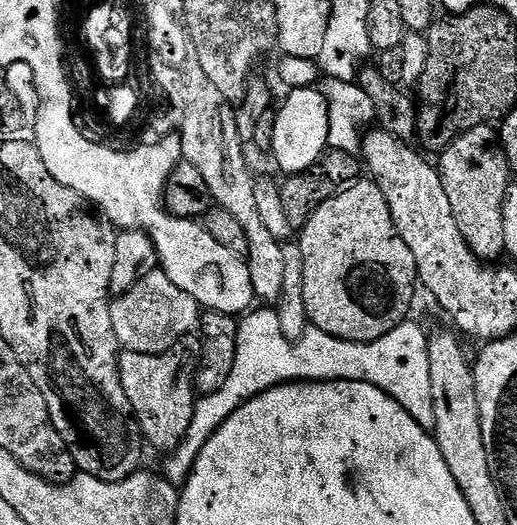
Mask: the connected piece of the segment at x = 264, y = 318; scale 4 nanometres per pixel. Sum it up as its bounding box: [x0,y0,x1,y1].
[164,307,435,487]

